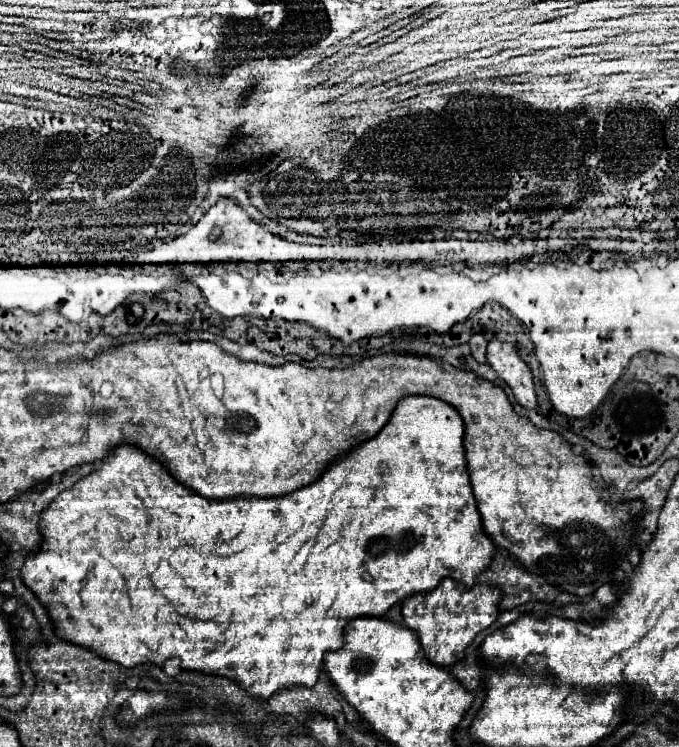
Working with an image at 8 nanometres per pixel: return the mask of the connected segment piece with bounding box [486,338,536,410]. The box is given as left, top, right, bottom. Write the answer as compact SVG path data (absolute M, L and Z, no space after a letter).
M492 338L488 342L486 360L492 366L492 370L512 388L514 398L524 408L536 406L536 392L532 382L530 368L520 360L516 346L508 342L500 342L498 338Z

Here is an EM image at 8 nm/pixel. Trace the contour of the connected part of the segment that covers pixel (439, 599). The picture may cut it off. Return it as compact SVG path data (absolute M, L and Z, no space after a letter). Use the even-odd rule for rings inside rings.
M444 578L432 592L406 598L402 616L406 626L418 634L426 658L436 666L452 666L464 656L472 638L496 620L500 598L502 592L492 584L475 584L474 588L466 588L452 582L452 578Z

